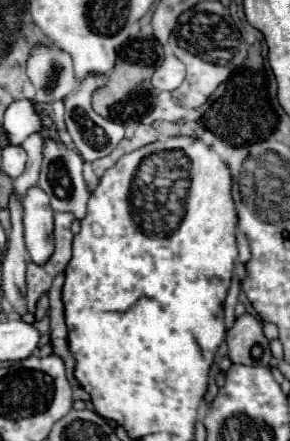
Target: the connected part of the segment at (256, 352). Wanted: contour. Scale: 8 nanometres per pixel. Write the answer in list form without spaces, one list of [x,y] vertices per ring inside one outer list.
[[[245,313],[227,331],[227,355],[233,363],[267,367],[271,361],[269,339],[263,335],[263,325],[257,317]]]

